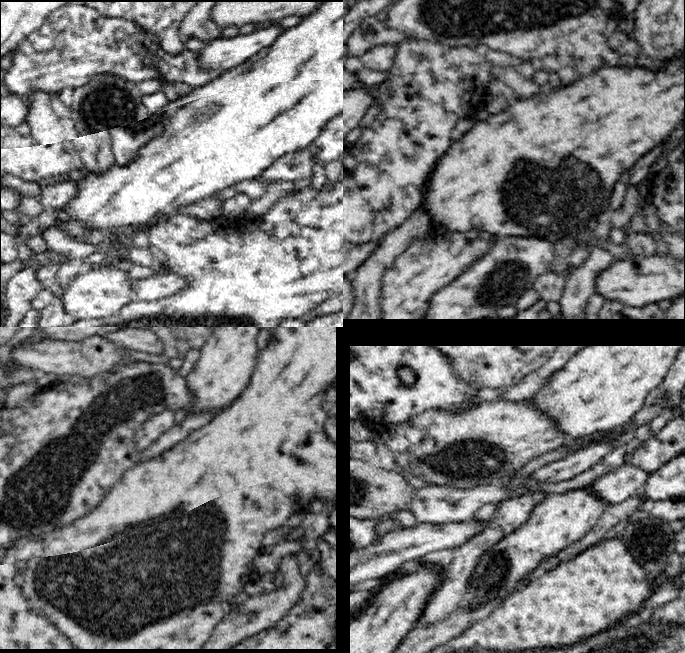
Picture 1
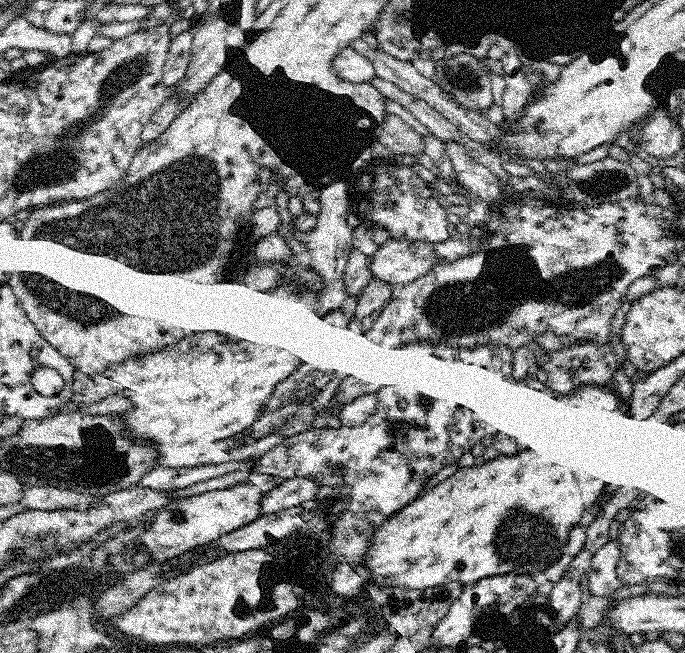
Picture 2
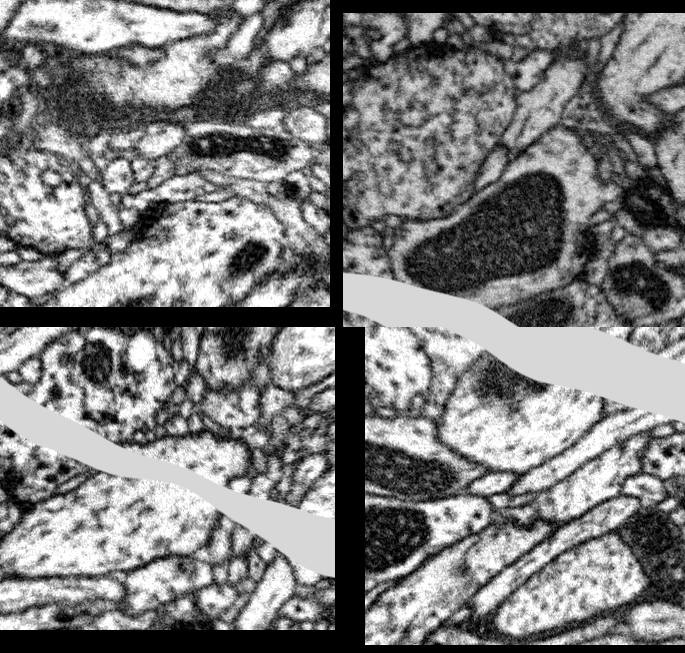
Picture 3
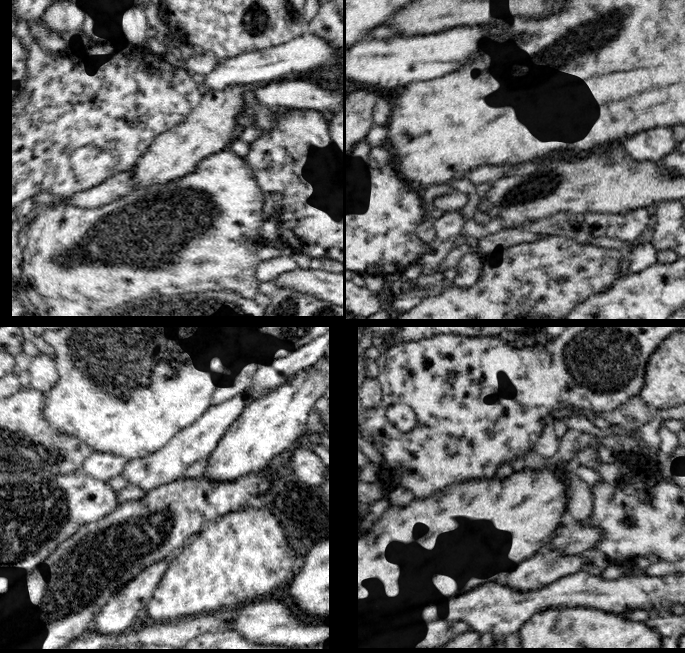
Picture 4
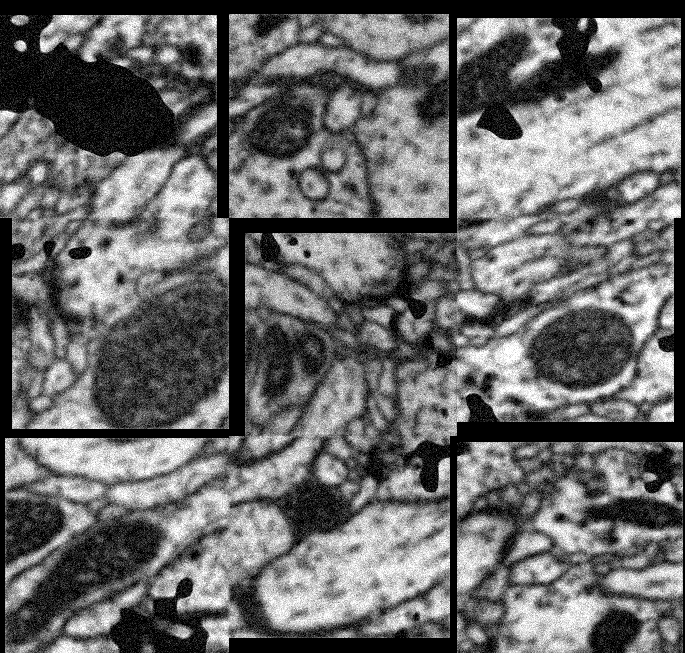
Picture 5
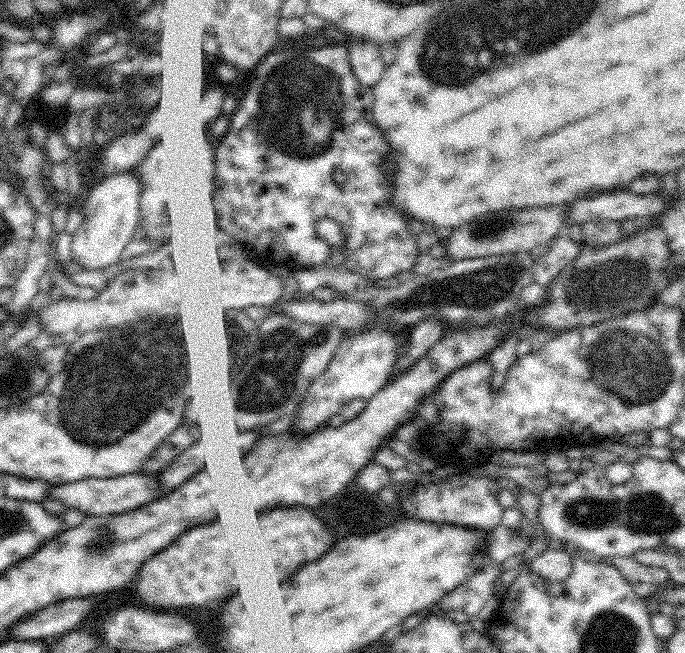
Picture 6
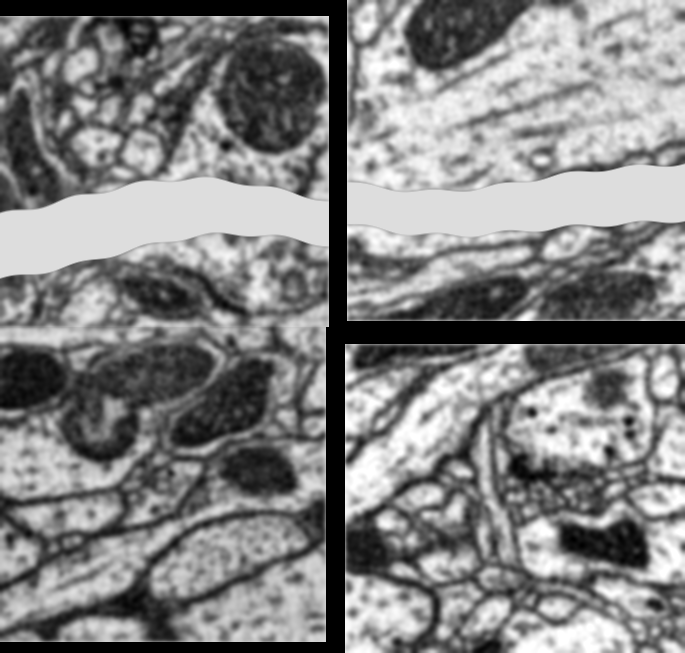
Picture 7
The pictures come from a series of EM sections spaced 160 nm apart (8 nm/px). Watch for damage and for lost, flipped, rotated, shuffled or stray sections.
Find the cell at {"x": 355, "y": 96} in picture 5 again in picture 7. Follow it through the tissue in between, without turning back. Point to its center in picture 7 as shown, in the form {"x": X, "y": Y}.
{"x": 366, "y": 20}

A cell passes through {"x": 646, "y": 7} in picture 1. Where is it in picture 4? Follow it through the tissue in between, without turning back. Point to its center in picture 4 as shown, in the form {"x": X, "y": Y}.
{"x": 684, "y": 368}

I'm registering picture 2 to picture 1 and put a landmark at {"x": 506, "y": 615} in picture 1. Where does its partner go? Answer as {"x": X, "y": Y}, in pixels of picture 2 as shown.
{"x": 140, "y": 610}

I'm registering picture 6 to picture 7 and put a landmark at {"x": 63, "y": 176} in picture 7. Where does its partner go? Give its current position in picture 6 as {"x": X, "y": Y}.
{"x": 66, "y": 200}

